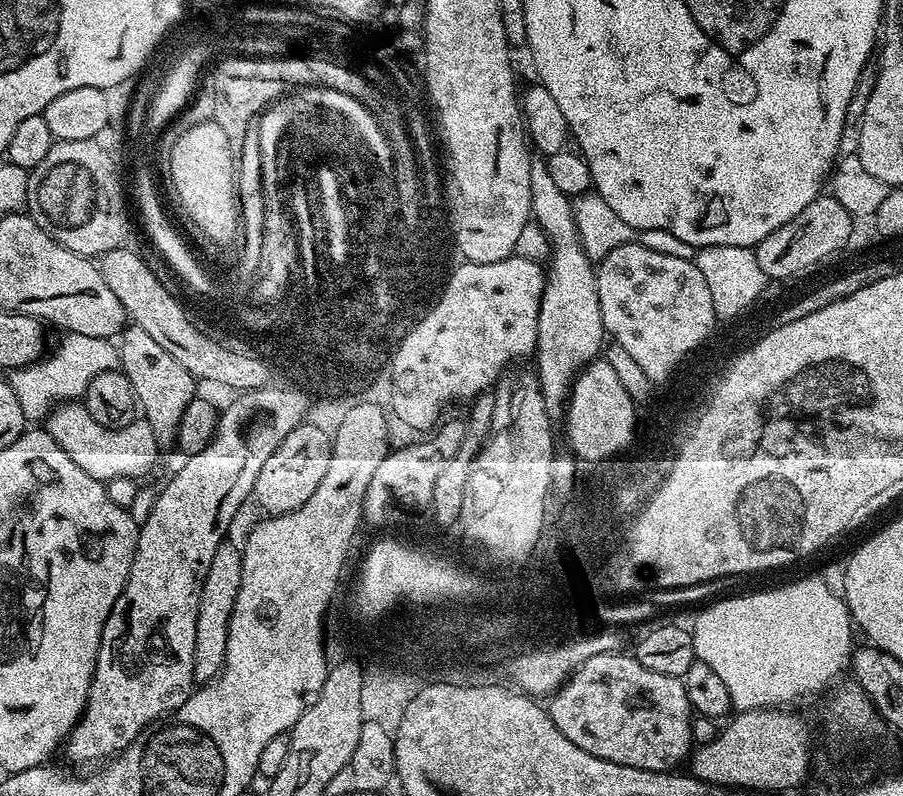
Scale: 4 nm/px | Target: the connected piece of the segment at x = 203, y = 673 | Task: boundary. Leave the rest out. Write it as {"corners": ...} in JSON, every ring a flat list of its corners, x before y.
{"corners":[[230,542,222,543,214,552,214,559,207,570,199,596,194,640,194,682,198,684,211,683,219,676,228,649,228,624,230,614,233,613,234,602,237,601,238,590,241,588,243,556,237,545,234,547,230,544]]}

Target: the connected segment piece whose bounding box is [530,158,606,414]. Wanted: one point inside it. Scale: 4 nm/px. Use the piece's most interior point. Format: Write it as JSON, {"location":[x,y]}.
{"location":[570,330]}

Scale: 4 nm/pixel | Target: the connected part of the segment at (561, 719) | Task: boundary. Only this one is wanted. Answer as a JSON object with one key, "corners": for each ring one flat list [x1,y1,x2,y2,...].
{"corners":[[607,652,582,662,582,666,578,666,547,701,548,717,554,722,554,726,558,726,558,730,562,730,562,734,566,734,566,738,570,738,570,742,574,742,574,746,582,746,582,750,603,760,655,772,679,769,689,759,694,748,694,713,686,698,684,681,678,676,646,670,646,666,642,666,635,655,624,655,620,652]]}

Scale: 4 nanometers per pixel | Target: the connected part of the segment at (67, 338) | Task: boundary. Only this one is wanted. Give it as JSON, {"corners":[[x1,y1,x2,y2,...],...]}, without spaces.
{"corners":[[73,332,61,337,53,352,51,349,35,364,15,369,14,392,18,396,19,405,22,406,22,414,28,422,43,421,58,404,79,401,84,395,86,386,90,386,90,382,94,382,98,374,113,371,120,363,120,353,111,339,86,338,86,334]]}

